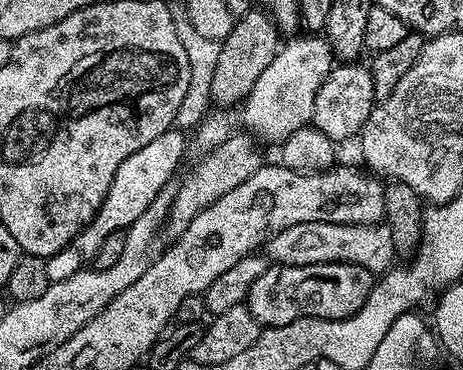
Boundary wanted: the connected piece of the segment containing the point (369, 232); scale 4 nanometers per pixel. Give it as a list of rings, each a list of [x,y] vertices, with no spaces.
[[[295,223],[295,227],[287,227],[279,231],[267,243],[267,257],[270,262],[278,265],[318,265],[319,263],[347,263],[367,267],[375,275],[384,275],[394,268],[395,244],[392,243],[391,231],[388,224],[380,225],[344,225],[343,223]]]

